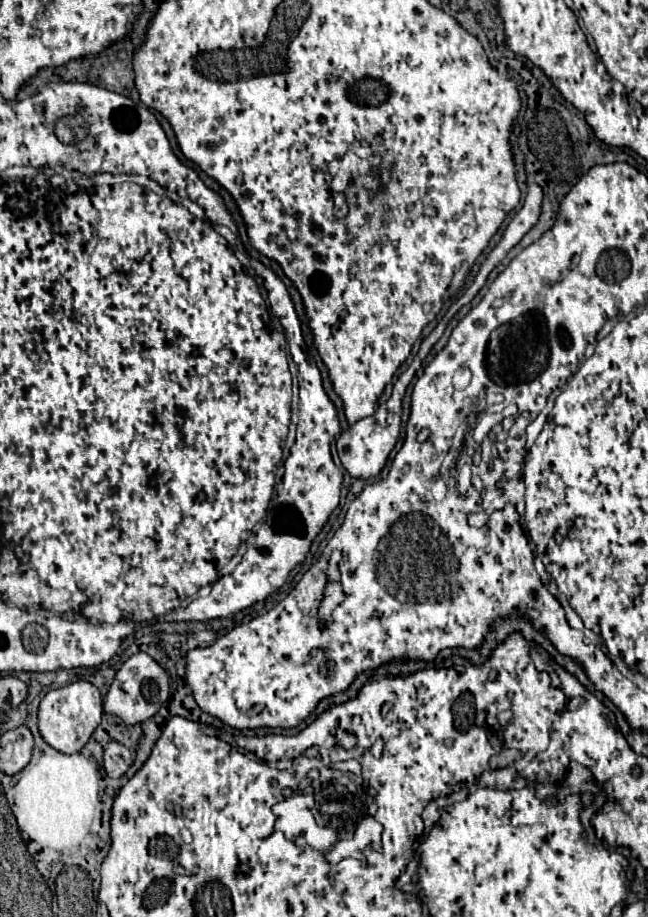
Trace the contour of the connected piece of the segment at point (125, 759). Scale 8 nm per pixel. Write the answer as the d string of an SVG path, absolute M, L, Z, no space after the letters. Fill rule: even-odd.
M109 741L103 747L103 761L105 761L105 771L109 777L121 777L131 767L133 755L125 745L117 741Z

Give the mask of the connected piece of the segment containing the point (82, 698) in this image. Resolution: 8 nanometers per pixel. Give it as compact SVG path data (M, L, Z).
M75 681L67 687L49 691L41 699L37 713L37 727L45 743L51 745L53 749L61 753L77 753L101 723L101 715L103 715L103 703L99 689L87 681Z

